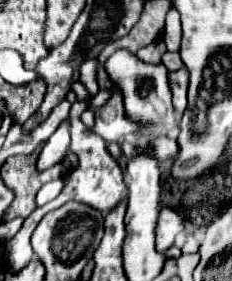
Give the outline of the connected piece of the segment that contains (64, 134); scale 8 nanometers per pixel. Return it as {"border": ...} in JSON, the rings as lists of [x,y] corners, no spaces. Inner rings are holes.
{"border":[[[68,119],[58,127],[58,131],[54,131],[54,135],[48,139],[48,143],[44,145],[40,159],[38,159],[38,169],[46,169],[52,167],[56,163],[62,163],[66,159],[70,151],[70,123]]]}

